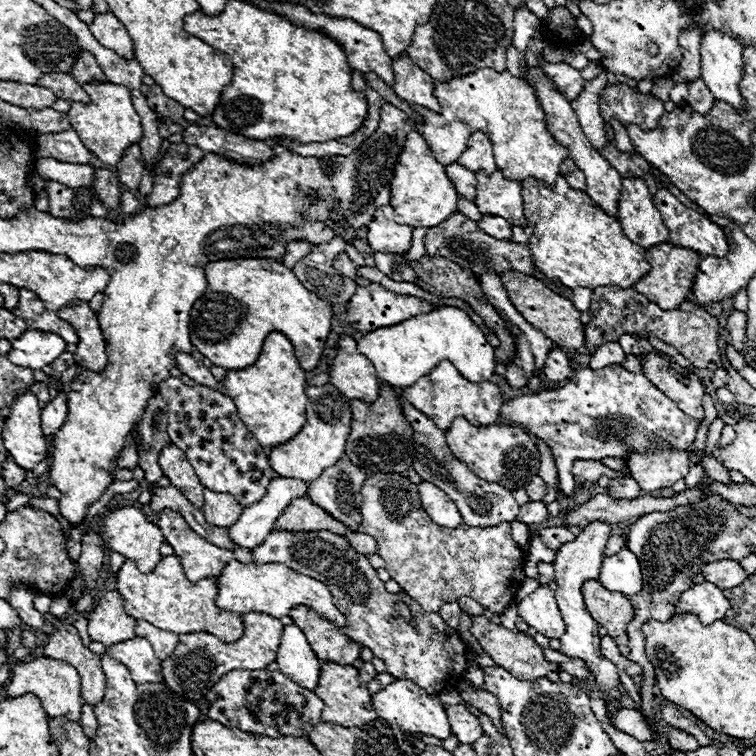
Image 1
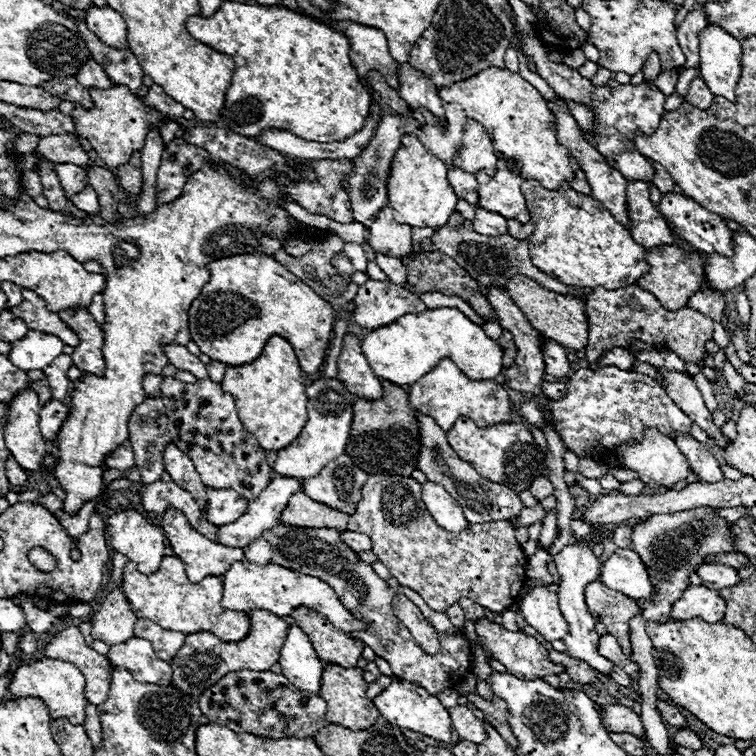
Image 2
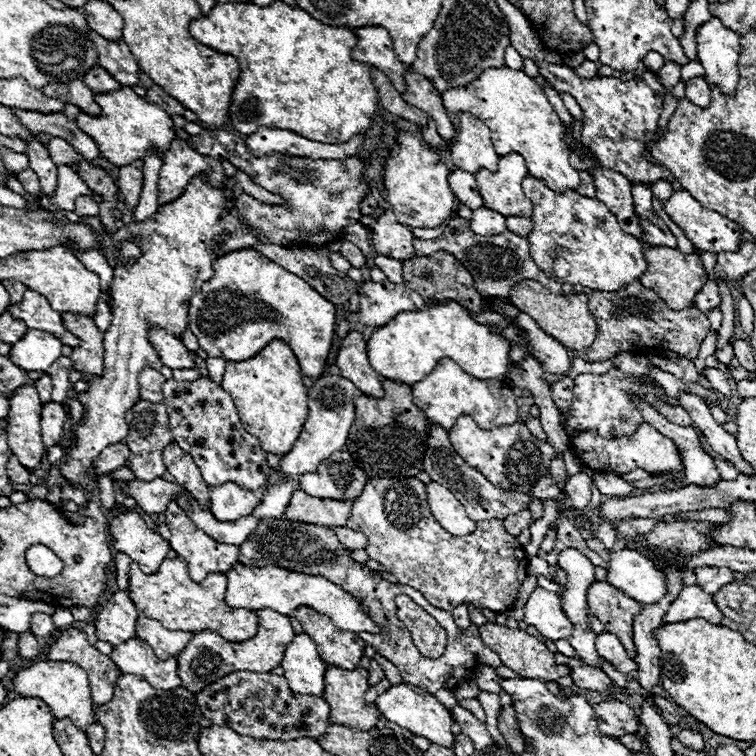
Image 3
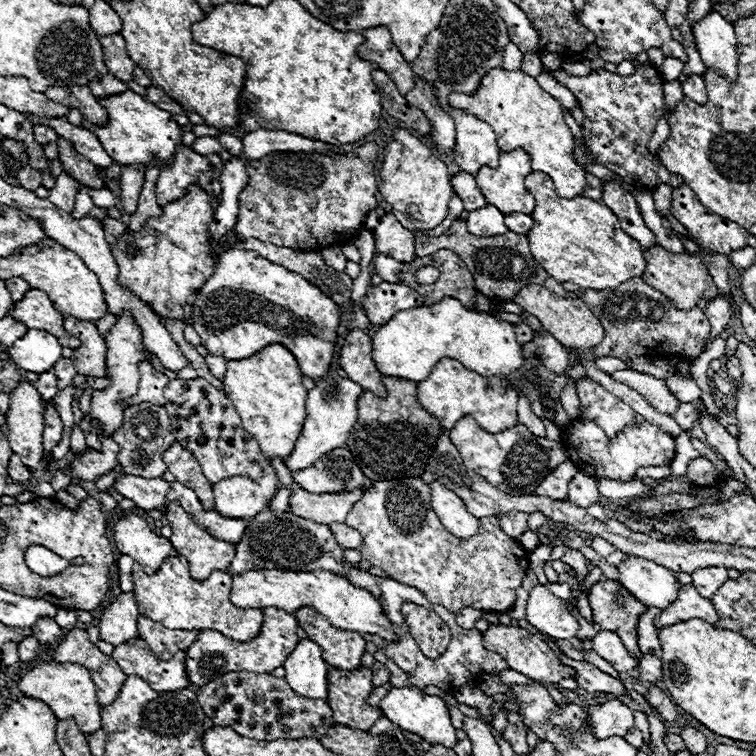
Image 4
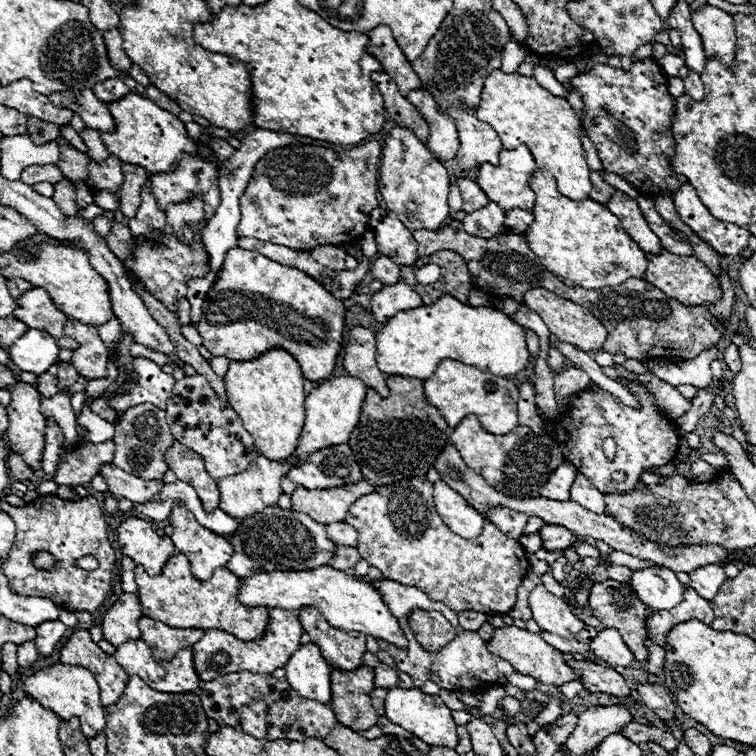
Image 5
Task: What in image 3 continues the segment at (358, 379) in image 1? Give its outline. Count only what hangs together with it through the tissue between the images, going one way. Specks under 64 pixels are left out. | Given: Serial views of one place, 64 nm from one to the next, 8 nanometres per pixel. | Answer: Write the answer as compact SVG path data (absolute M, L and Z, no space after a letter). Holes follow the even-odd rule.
M348 332L348 336L340 344L336 366L340 368L340 376L350 380L362 394L376 396L376 398L384 396L382 378L374 372L374 368L368 362L366 342L362 334Z

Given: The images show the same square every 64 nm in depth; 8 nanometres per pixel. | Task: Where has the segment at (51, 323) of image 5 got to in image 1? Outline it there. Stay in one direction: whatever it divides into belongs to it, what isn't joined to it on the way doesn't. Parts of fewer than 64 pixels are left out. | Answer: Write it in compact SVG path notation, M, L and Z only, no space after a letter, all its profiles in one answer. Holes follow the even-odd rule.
M20 288L20 302L18 302L14 314L20 316L28 324L28 328L48 330L52 334L62 336L68 344L76 344L78 342L78 336L76 336L74 328L68 322L60 320L56 316L56 312L48 312L44 308L42 300L34 292L30 292L28 288Z

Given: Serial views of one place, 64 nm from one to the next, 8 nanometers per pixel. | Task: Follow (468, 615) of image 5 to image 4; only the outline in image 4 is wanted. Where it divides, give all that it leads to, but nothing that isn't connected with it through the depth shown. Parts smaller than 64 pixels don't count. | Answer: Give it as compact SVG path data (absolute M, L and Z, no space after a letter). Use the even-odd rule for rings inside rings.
M468 606L466 608L460 608L456 612L456 624L460 624L462 628L472 628L478 618L482 618L482 612L478 612L474 608L468 608Z

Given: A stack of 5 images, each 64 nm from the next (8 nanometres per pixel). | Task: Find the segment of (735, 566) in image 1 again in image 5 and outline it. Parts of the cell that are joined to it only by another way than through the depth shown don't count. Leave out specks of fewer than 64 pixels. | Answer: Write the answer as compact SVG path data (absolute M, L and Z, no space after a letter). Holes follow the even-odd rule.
M704 566L704 568L696 568L696 572L690 574L690 584L700 596L704 596L706 600L712 600L718 592L718 588L722 586L722 582L726 580L724 568L720 566Z

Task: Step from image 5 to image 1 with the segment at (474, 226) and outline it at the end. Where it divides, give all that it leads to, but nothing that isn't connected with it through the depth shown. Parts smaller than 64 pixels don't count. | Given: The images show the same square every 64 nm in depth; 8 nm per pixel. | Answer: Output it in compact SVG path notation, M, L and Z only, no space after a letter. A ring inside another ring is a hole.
M482 216L478 226L490 236L496 236L496 240L512 240L512 226L498 216Z

